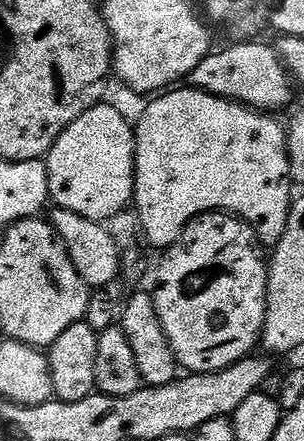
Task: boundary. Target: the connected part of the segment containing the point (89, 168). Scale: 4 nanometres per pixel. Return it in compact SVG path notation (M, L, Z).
M107 105L94 106L77 116L45 159L50 201L58 209L101 223L117 217L126 206L128 209L135 197L135 132L117 107Z

